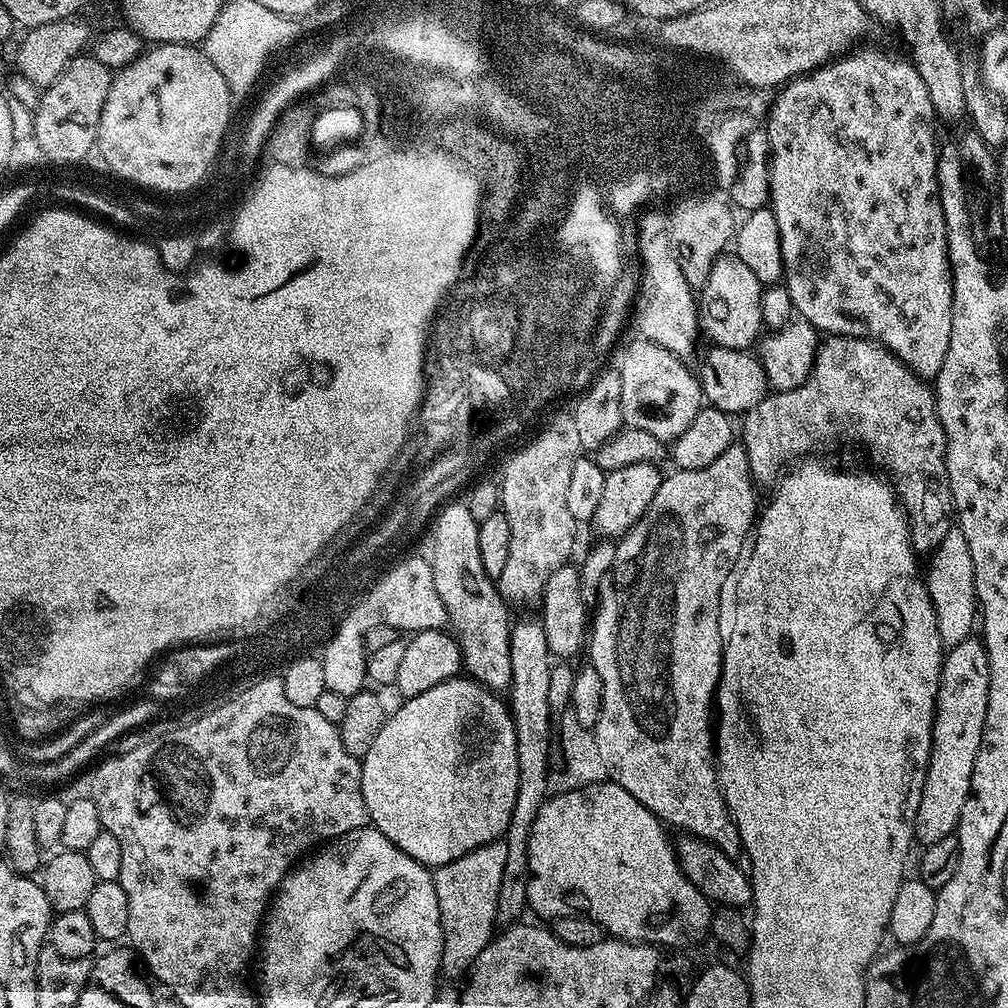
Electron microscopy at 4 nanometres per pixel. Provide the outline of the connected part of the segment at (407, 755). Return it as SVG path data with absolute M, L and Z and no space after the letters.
M457 678L447 680L434 690L426 690L426 694L409 696L403 701L404 705L396 713L385 719L378 738L374 738L374 746L363 756L360 765L362 774L362 798L368 807L368 819L394 846L398 846L410 858L418 863L435 870L443 864L454 862L462 858L462 854L470 854L487 844L497 843L510 826L510 814L514 814L514 798L518 798L518 742L516 741L516 727L512 721L509 705L499 700L495 691L476 683L471 678Z

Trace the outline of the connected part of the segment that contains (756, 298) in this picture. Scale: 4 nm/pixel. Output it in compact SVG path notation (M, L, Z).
M735 254L717 257L703 280L704 289L698 292L698 315L703 335L708 335L712 339L709 341L718 348L733 348L739 352L751 349L761 339L764 328L762 294L765 285L754 278L750 266Z

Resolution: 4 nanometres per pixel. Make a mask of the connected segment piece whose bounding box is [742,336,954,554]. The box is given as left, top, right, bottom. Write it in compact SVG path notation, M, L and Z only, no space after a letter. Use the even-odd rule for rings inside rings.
M828 336L821 339L816 350L814 366L810 370L808 379L803 380L794 390L786 390L785 392L773 391L762 402L758 402L758 406L754 406L754 410L743 413L743 420L744 437L742 437L742 443L746 450L746 458L750 462L750 475L753 481L760 482L760 479L763 478L764 464L789 463L788 465L791 465L809 454L820 454L823 448L828 448L831 444L840 444L845 440L848 444L861 444L872 455L874 463L888 468L888 472L886 471L887 479L892 487L895 488L897 496L900 497L900 503L904 505L904 511L908 518L908 535L912 538L913 552L917 554L923 554L923 552L931 554L935 552L937 546L942 542L942 538L946 538L946 534L953 531L954 509L952 506L952 491L948 485L948 475L946 474L946 446L948 443L944 437L942 422L938 418L936 393L930 387L929 381L921 380L920 377L915 376L895 354L886 351L881 344L876 344L872 340L863 340L857 336Z

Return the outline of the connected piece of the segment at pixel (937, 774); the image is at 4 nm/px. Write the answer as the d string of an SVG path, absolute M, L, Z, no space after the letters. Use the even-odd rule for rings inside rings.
M969 638L958 642L958 646L947 649L944 665L940 671L940 685L936 699L936 717L932 727L932 753L928 763L928 773L922 786L922 794L916 811L914 836L921 845L927 846L953 835L960 825L962 806L970 794L970 778L974 774L974 758L982 746L982 730L986 726L986 702L990 698L990 666L980 638Z

